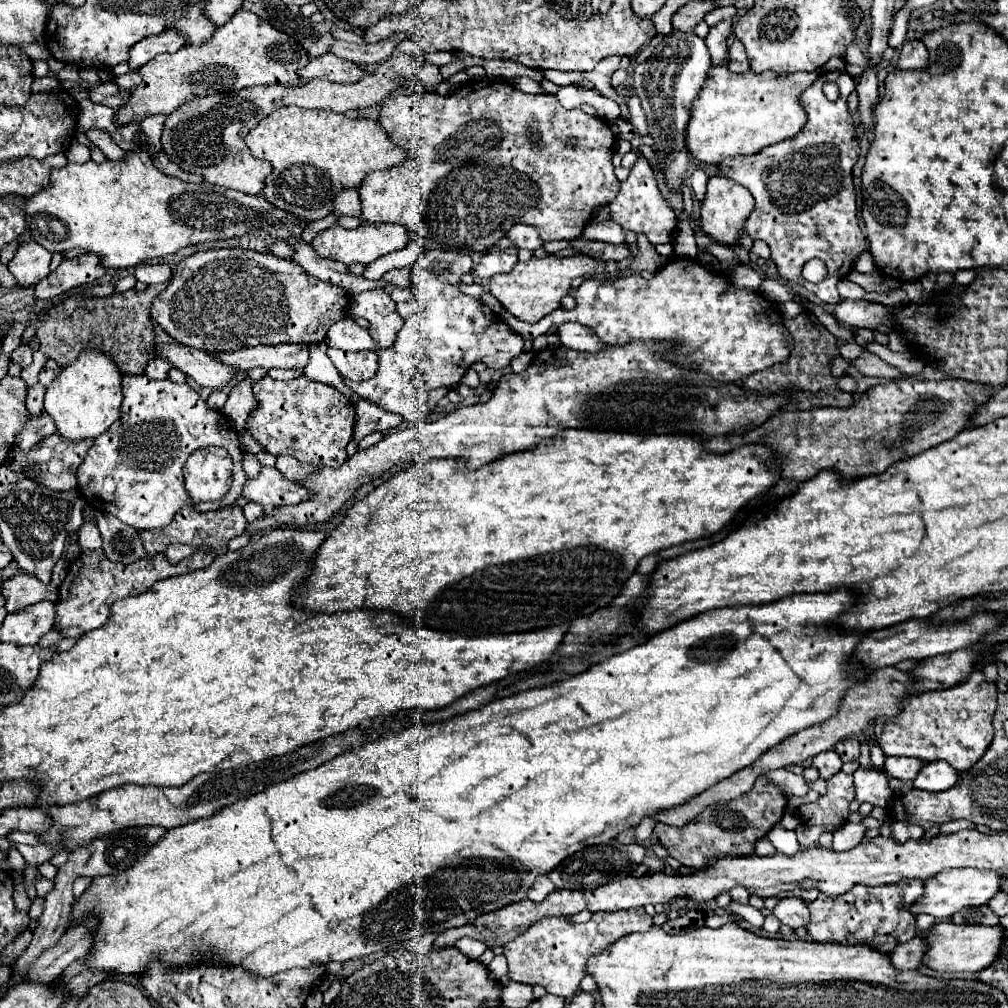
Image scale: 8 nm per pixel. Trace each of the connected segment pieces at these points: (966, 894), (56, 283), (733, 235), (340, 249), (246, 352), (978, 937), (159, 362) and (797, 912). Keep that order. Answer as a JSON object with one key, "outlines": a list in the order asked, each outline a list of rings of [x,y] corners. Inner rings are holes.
{"outlines":[[[[958,868],[958,870],[940,872],[934,878],[924,882],[926,896],[922,896],[922,900],[918,900],[918,904],[914,904],[912,912],[914,912],[914,916],[918,916],[918,914],[932,914],[936,918],[948,918],[954,912],[958,912],[960,908],[988,904],[994,898],[994,894],[1002,892],[1002,880],[1004,880],[1004,876],[994,872],[994,870]]],[[[80,254],[76,258],[70,260],[62,260],[58,270],[52,272],[50,276],[46,276],[34,290],[36,290],[36,298],[58,298],[60,294],[84,286],[84,284],[92,284],[98,278],[104,276],[104,268],[98,264],[98,256],[94,254]]],[[[712,176],[708,178],[706,196],[700,202],[702,228],[706,230],[706,234],[710,234],[720,244],[738,244],[738,230],[742,230],[744,220],[750,214],[752,206],[754,206],[754,198],[744,186],[724,176]]],[[[334,224],[334,226],[318,232],[312,240],[312,246],[322,258],[338,260],[338,262],[344,262],[346,266],[350,266],[356,262],[370,264],[384,254],[390,254],[394,250],[402,250],[406,246],[406,242],[408,242],[408,232],[402,224],[366,224],[366,226],[354,228],[354,230]]],[[[278,344],[278,346],[254,346],[242,348],[236,352],[220,352],[218,358],[226,364],[234,364],[240,370],[250,368],[284,368],[284,370],[298,370],[304,368],[310,360],[310,346],[308,344]]],[[[940,922],[930,930],[930,948],[926,950],[924,964],[936,968],[938,972],[980,972],[998,960],[1002,944],[1006,940],[1006,930],[1002,924],[996,926],[976,926],[976,924],[954,924]]],[[[154,358],[154,360],[150,360],[150,364],[146,366],[146,376],[154,378],[154,380],[164,380],[164,378],[168,378],[170,368],[172,368],[172,366],[170,366],[164,358]]],[[[780,898],[772,914],[790,928],[800,928],[808,924],[808,908],[806,902],[800,898]]]]}

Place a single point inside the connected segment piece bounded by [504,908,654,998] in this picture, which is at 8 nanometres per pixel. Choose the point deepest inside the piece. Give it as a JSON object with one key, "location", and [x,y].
{"location":[554,953]}

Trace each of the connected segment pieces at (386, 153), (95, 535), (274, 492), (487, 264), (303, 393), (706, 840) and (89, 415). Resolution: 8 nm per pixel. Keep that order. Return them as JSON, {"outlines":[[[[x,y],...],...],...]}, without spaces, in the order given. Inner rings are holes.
{"outlines":[[[[298,106],[276,108],[254,130],[250,130],[246,144],[256,158],[264,158],[274,166],[272,174],[266,178],[266,188],[262,190],[264,198],[304,220],[320,220],[328,216],[334,210],[336,194],[340,194],[344,188],[360,188],[366,174],[386,170],[406,158],[406,150],[394,144],[382,124],[376,120],[348,118],[346,114],[336,114],[332,110],[304,110]]],[[[86,520],[80,528],[78,528],[78,544],[82,550],[98,550],[102,546],[102,536],[100,530],[96,526],[96,522]]],[[[262,468],[254,480],[244,484],[242,496],[264,508],[280,508],[306,502],[314,498],[314,492],[300,482],[284,478],[278,468]]],[[[490,248],[476,266],[476,276],[490,280],[496,274],[508,274],[518,262],[518,248]]],[[[298,376],[288,382],[260,378],[254,388],[258,406],[250,412],[246,430],[258,440],[270,454],[290,454],[300,462],[338,468],[346,462],[346,446],[352,440],[354,428],[354,404],[328,384]]],[[[758,776],[752,790],[742,794],[740,798],[730,800],[726,804],[712,804],[704,808],[704,812],[700,812],[696,820],[684,826],[668,826],[658,822],[654,832],[660,844],[668,850],[668,856],[676,858],[684,866],[704,868],[704,862],[710,856],[754,854],[754,842],[764,838],[766,832],[782,818],[784,806],[786,796],[780,792],[780,788],[774,786],[766,776]]],[[[84,348],[78,358],[64,366],[46,388],[44,408],[56,420],[62,436],[68,440],[84,440],[100,436],[120,418],[122,400],[122,372],[118,364],[98,348]]]]}

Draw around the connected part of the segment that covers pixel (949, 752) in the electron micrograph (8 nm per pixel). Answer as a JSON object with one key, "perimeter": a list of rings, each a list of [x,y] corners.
{"perimeter":[[[974,672],[966,682],[948,690],[922,692],[906,700],[896,718],[878,718],[874,736],[886,756],[912,756],[922,762],[944,760],[954,770],[968,770],[990,746],[994,738],[992,718],[996,712],[996,684],[986,682],[982,672]]]}

